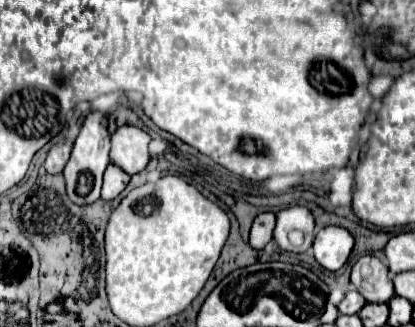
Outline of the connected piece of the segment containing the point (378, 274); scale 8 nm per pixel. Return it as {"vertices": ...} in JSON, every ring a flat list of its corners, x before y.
{"vertices":[[367,254,351,270,351,282,367,302,389,302,395,296,389,268,375,256]]}

